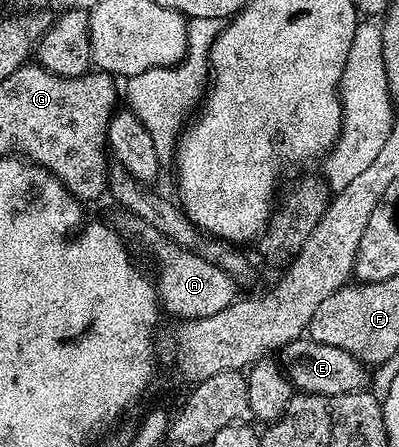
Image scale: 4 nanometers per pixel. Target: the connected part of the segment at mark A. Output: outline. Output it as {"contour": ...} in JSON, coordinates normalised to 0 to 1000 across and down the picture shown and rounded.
{"contour":[[[303,472],[286,510],[303,530],[323,528],[343,537],[376,570],[391,579],[391,600],[401,606],[401,620],[388,620],[386,638],[396,655],[396,669],[409,691],[451,707],[454,718],[494,716],[496,711],[526,711],[566,685],[576,685],[596,667],[594,629],[576,613],[566,613],[546,593],[511,579],[499,562],[469,564],[469,553],[454,550],[436,537],[419,537],[383,501],[371,501],[356,488],[331,483],[321,474]]]}

